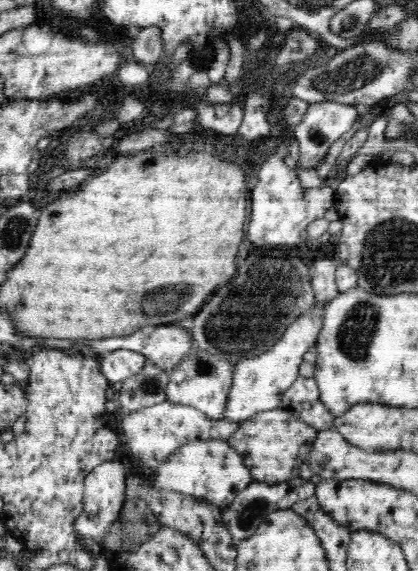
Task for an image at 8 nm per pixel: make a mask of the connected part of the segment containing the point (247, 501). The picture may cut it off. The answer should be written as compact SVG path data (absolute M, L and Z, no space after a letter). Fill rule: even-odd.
M301 476L278 484L253 480L225 509L222 509L222 518L233 540L238 542L241 539L249 539L253 532L258 531L258 526L266 515L289 509L297 501L313 496L315 489L314 481L301 479Z

